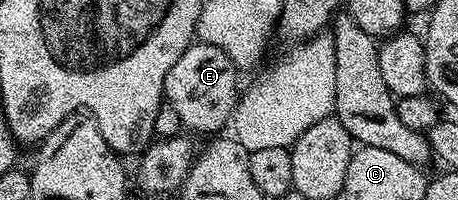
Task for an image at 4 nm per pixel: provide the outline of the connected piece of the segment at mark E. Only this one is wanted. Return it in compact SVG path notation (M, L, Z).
M193 43L180 56L178 63L170 67L170 75L166 75L164 84L164 101L174 111L178 111L178 119L185 130L196 133L212 133L214 135L224 124L233 120L238 106L238 89L236 93L236 74L238 68L230 55L217 45Z

